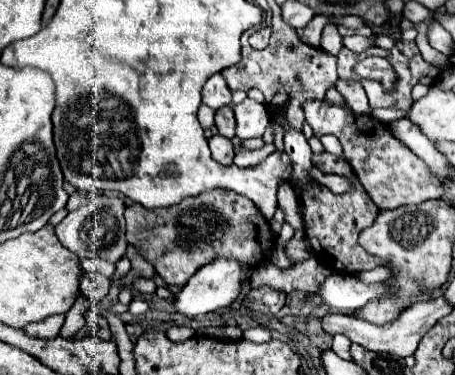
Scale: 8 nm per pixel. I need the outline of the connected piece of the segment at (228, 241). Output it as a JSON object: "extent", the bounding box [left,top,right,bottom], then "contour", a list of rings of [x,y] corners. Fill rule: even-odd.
{"extent":[125,189,275,285],"contour":[[[211,189],[197,197],[185,197],[179,205],[153,211],[139,203],[133,203],[125,209],[127,241],[155,265],[157,273],[167,285],[185,285],[197,269],[215,259],[235,259],[243,265],[243,273],[251,275],[251,271],[265,263],[275,249],[273,229],[269,221],[261,217],[263,215],[247,197],[229,189]]]}

